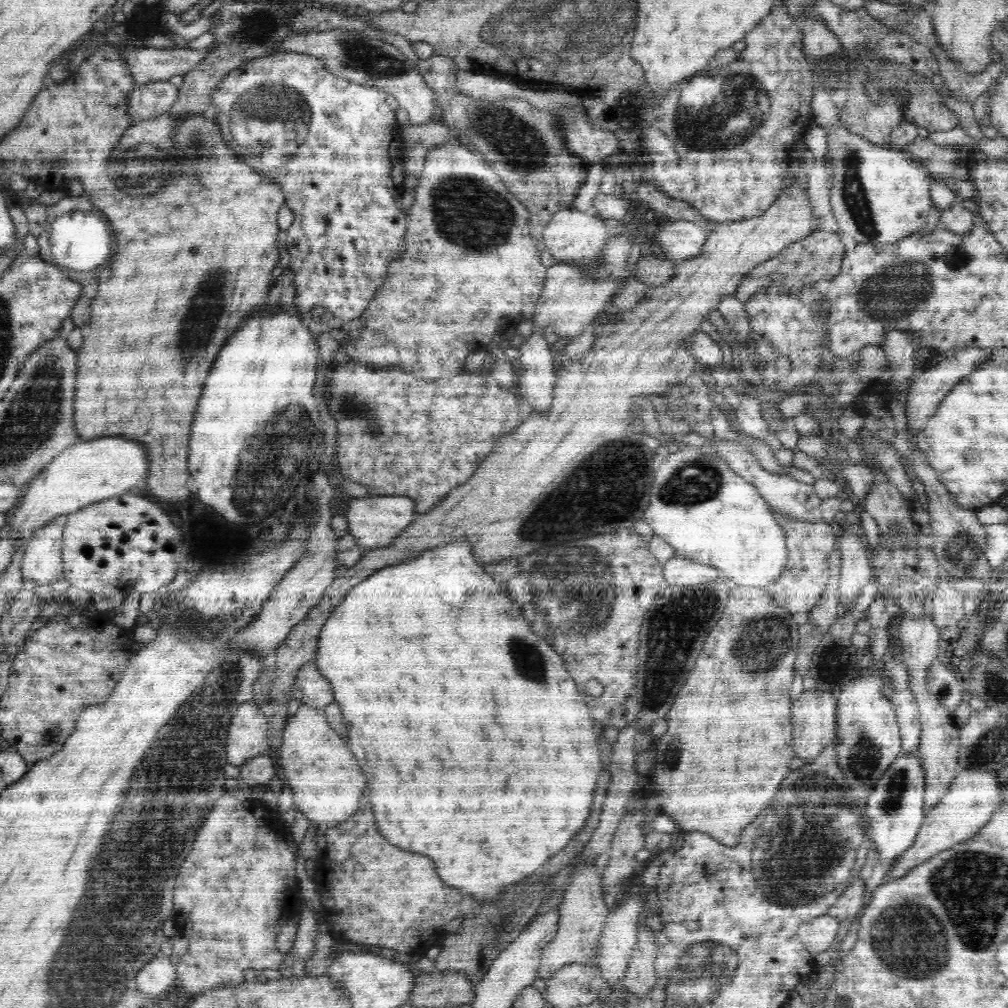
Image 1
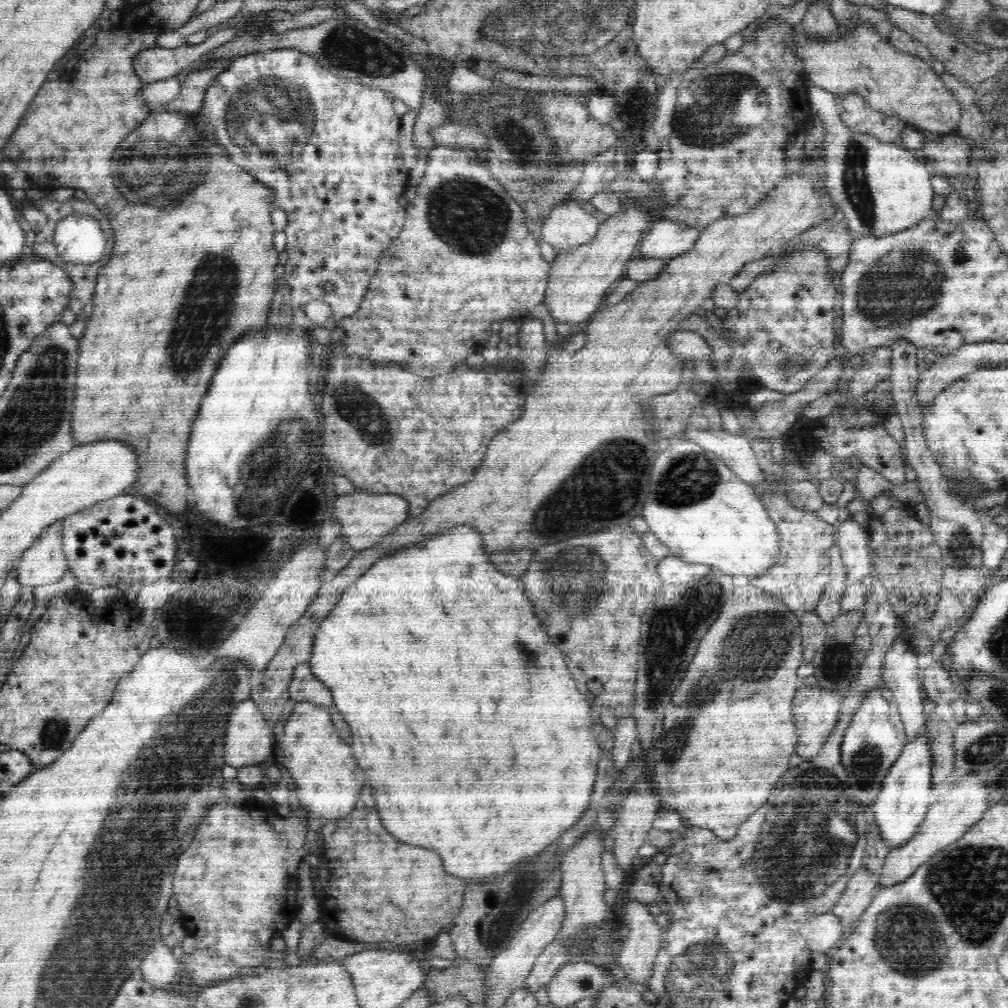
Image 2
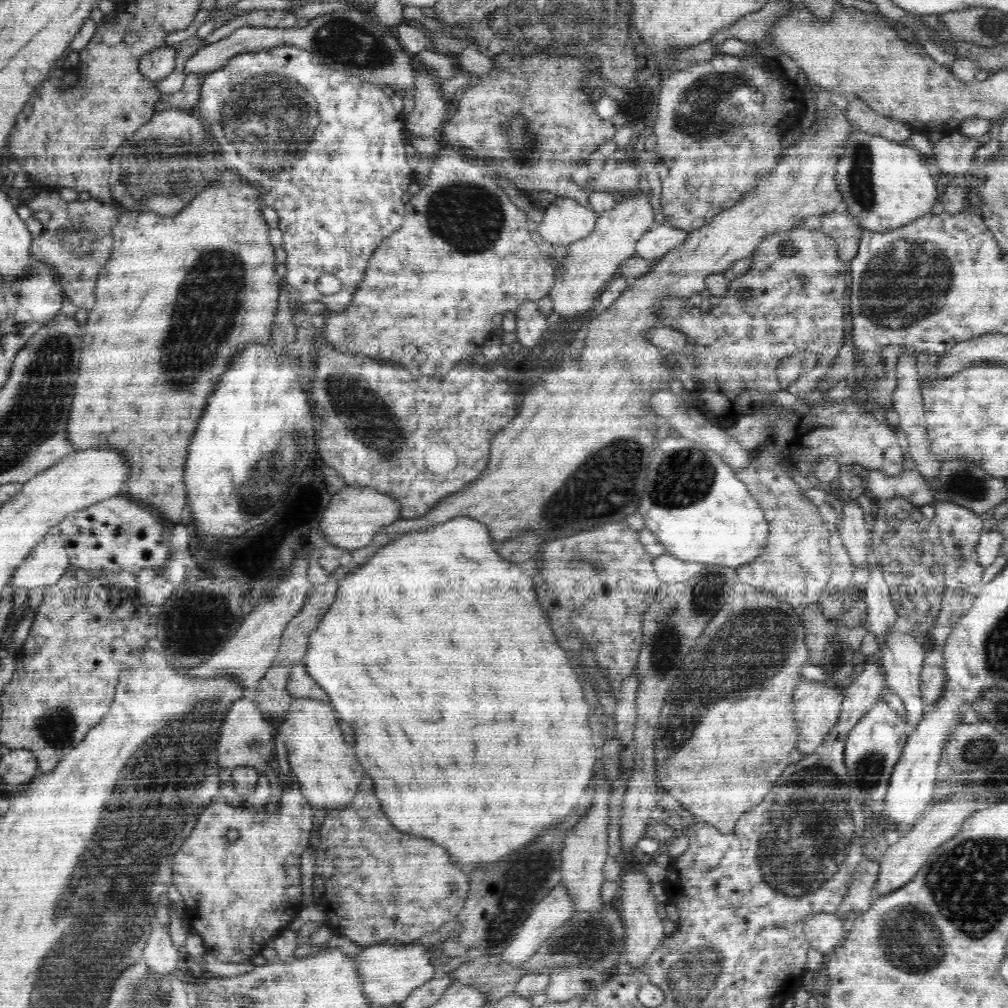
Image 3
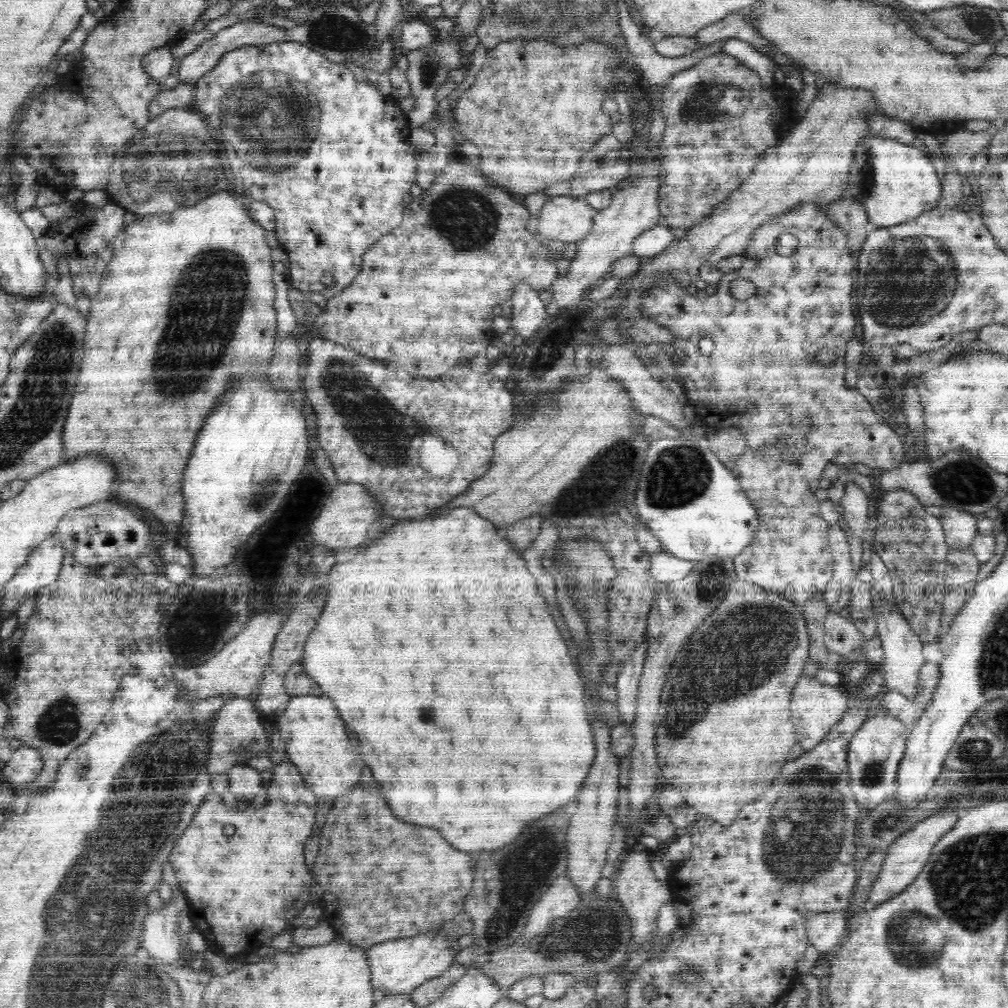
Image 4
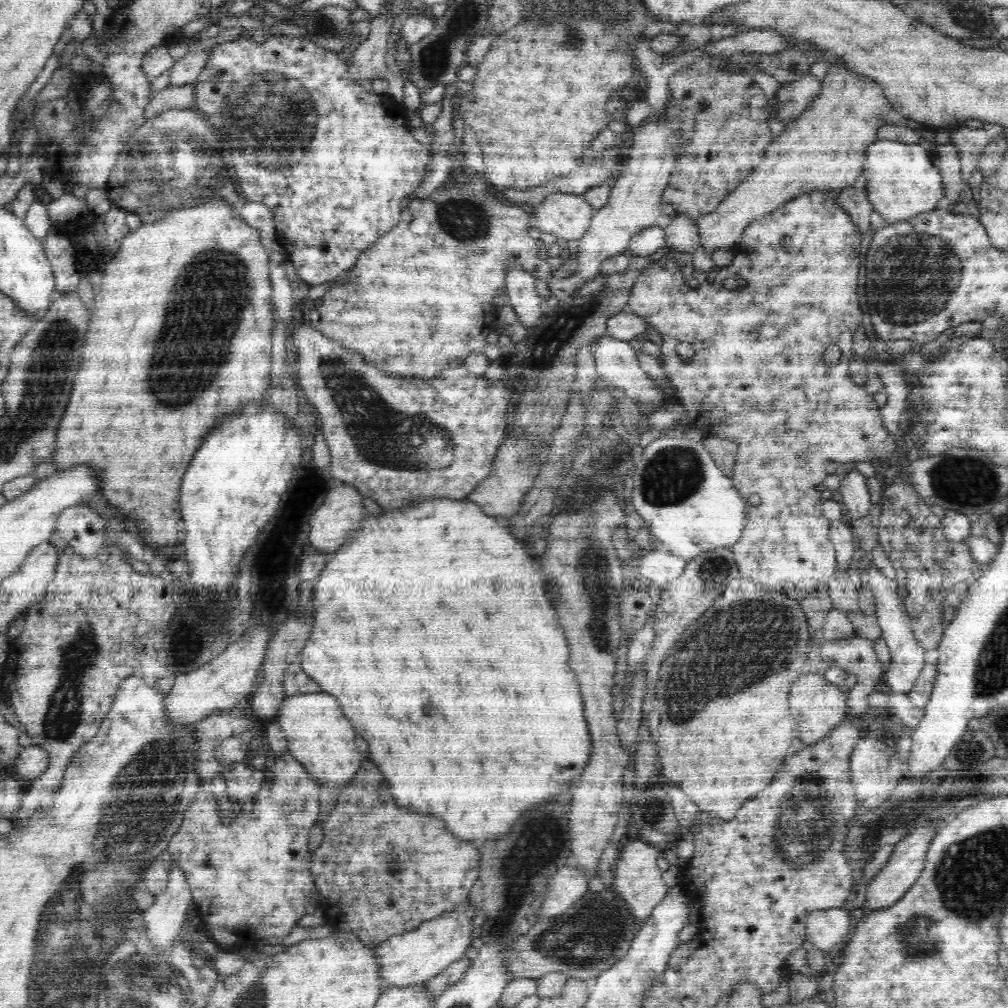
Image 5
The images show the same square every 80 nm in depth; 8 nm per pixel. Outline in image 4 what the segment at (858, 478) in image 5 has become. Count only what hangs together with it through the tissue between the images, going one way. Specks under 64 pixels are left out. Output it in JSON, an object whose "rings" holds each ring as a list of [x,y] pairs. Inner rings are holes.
{"rings":[[[854,483],[844,485],[845,493],[841,498],[841,523],[846,531],[852,532],[854,538],[864,539],[869,535],[866,530],[866,522],[868,522],[868,501],[867,495]]]}

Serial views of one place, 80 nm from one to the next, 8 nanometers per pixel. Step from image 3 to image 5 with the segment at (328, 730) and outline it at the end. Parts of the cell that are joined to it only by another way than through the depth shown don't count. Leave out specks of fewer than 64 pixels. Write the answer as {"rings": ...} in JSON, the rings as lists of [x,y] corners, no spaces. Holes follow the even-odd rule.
{"rings":[[[324,692],[288,697],[279,708],[276,722],[278,722],[278,725],[280,725],[280,728],[282,728],[282,731],[286,734],[287,752],[294,756],[300,764],[303,764],[308,774],[310,774],[312,778],[315,778],[320,786],[341,790],[356,776],[358,770],[360,770],[362,753],[358,751],[356,744],[354,744],[356,734],[354,734],[350,722],[344,718],[341,706],[338,704],[336,697]]]}

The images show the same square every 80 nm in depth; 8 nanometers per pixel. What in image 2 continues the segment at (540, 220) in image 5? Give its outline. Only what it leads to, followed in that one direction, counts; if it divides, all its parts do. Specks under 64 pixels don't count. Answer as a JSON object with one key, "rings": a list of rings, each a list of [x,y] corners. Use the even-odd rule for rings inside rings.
{"rings":[[[570,199],[552,210],[542,226],[541,239],[552,245],[558,255],[562,255],[592,243],[601,224],[576,201]]]}

